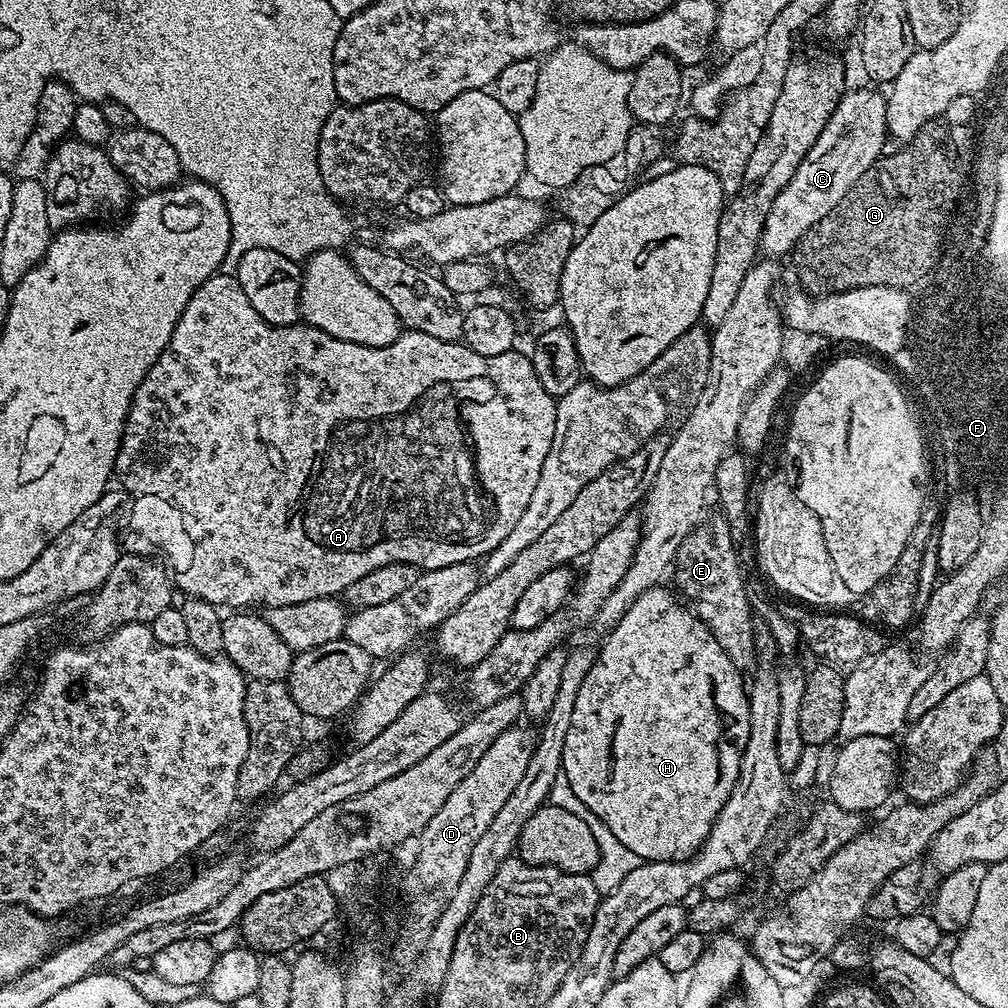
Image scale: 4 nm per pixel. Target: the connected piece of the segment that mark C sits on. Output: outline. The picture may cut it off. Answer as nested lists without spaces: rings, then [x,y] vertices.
[[[830,138],[830,146],[828,154],[820,158],[820,151],[814,147],[810,149],[804,156],[804,160],[796,167],[794,178],[790,178],[790,182],[778,194],[778,198],[774,198],[774,206],[770,210],[770,214],[764,223],[764,232],[760,236],[760,248],[763,255],[768,258],[776,258],[772,256],[787,257],[789,253],[796,247],[796,243],[802,238],[802,234],[806,234],[806,230],[810,230],[810,226],[814,226],[814,222],[818,222],[826,216],[838,204],[848,191],[854,186],[854,182],[858,182],[858,178],[862,178],[862,174],[866,174],[866,170],[870,170],[870,166],[876,159],[874,154],[882,154],[878,151],[878,138],[852,138],[854,142],[848,144],[848,150],[836,150],[838,141]]]

